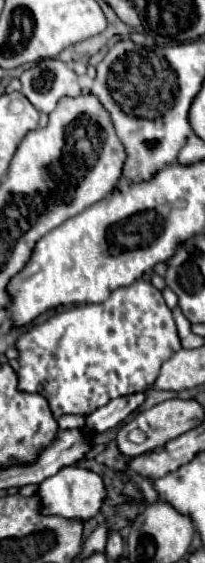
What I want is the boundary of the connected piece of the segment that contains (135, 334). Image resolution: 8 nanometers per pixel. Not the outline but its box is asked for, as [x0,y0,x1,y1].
[16,278,182,418]

